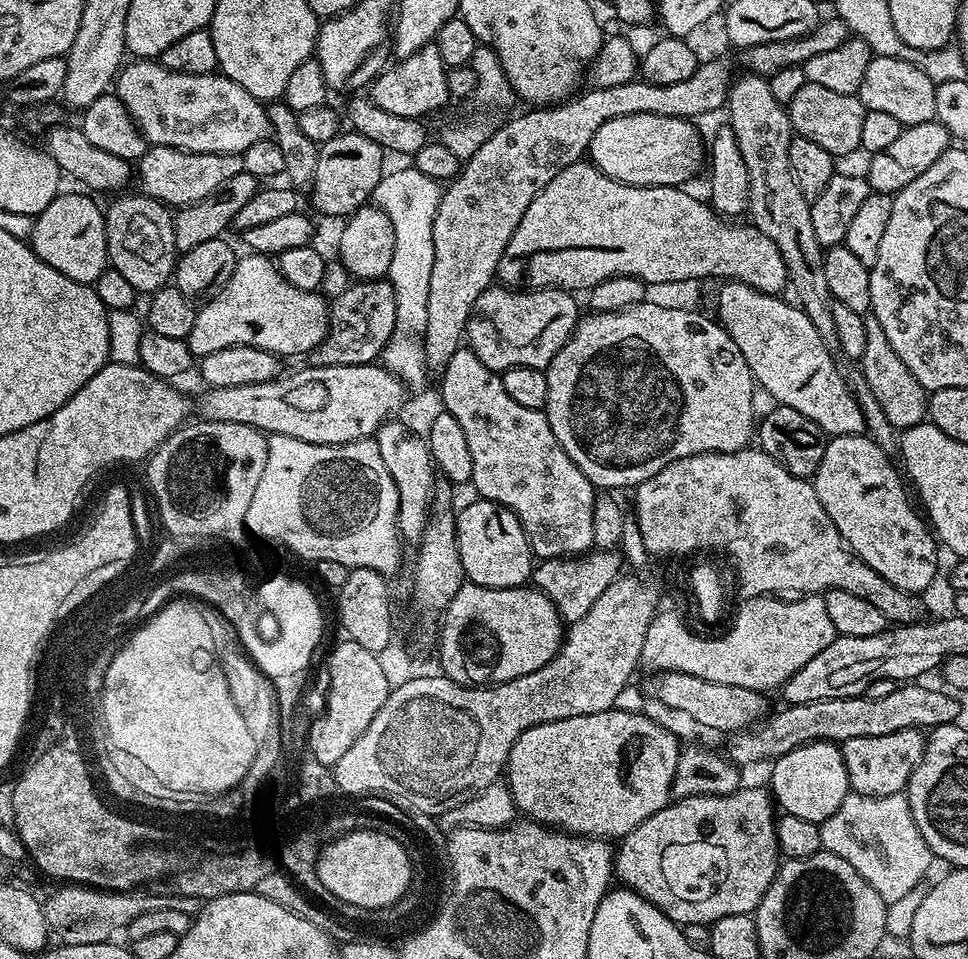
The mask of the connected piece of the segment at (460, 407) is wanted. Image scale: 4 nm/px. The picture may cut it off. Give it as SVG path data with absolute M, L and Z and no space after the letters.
M462 346L442 369L440 380L440 400L443 411L458 418L462 434L470 446L472 459L471 487L476 487L475 495L481 500L492 500L495 504L506 506L518 518L532 548L533 557L540 560L559 560L587 553L593 547L594 502L597 489L586 474L569 458L566 450L554 438L547 415L541 410L530 410L521 406L506 394L499 372L492 372L480 361L472 349Z

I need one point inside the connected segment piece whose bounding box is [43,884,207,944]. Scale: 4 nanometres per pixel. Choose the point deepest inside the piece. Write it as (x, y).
(97, 913)

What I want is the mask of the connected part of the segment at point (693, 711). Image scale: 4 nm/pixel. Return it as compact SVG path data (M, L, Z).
M661 672L655 677L656 696L672 712L681 712L689 716L696 724L704 728L713 728L716 732L727 734L751 728L769 715L768 696L755 692L746 686L726 686L718 682L706 682L706 678L694 678L681 672Z

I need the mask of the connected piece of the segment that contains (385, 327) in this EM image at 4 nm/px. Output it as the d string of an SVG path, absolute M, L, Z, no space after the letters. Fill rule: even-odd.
M387 280L353 282L346 294L335 297L328 309L328 333L313 352L310 360L317 368L322 366L358 366L381 359L390 334L394 334L396 299L394 286Z

